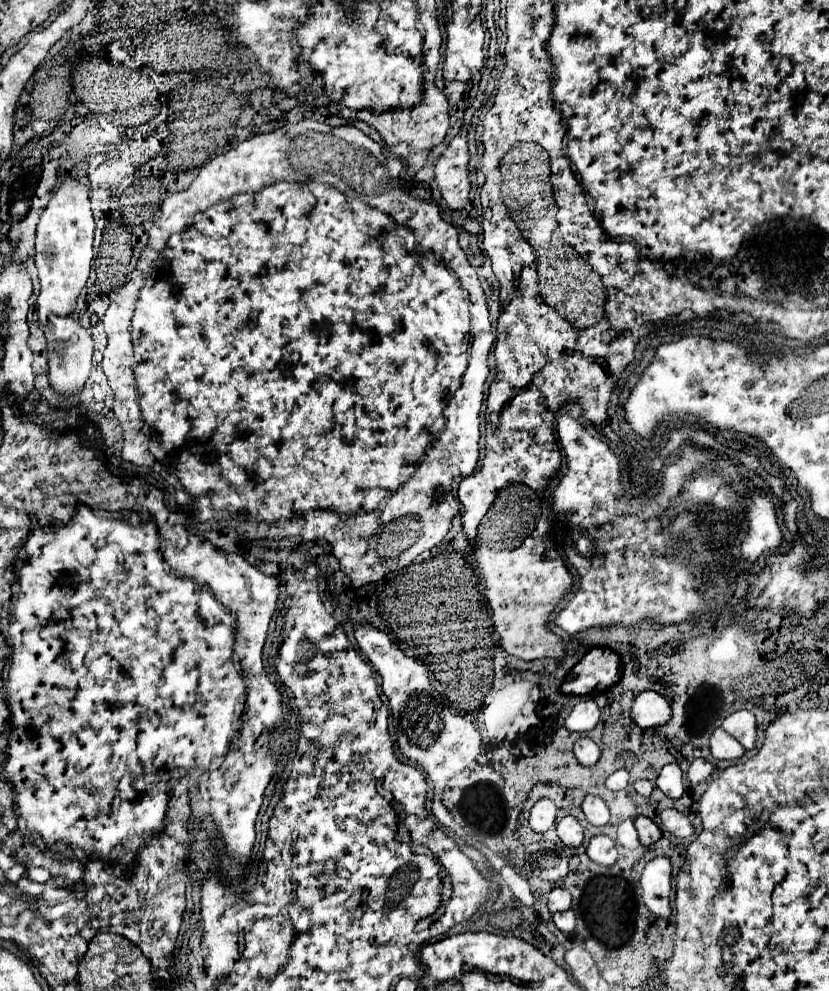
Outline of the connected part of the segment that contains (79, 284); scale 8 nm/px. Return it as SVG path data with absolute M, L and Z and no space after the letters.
M65 179L51 195L37 225L37 253L35 265L39 269L41 293L37 297L37 313L41 323L47 323L51 313L69 315L75 309L75 301L87 283L93 259L93 229L95 219L89 205L89 187L79 179Z

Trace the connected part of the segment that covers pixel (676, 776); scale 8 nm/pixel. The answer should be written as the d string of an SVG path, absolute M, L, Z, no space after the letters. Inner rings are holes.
M671 763L671 765L665 765L657 777L657 787L671 799L679 799L683 795L683 781L681 781L683 773L679 769L677 763Z

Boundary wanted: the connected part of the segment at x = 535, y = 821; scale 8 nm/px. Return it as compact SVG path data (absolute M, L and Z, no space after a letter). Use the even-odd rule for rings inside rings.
M541 799L533 805L531 815L529 815L529 827L535 833L545 833L549 827L555 825L555 811L557 807L549 799Z

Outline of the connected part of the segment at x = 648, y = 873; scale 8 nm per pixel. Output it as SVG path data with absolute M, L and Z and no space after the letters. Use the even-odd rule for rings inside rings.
M667 857L651 859L641 875L643 903L659 917L669 917L669 893L671 893L671 863Z

